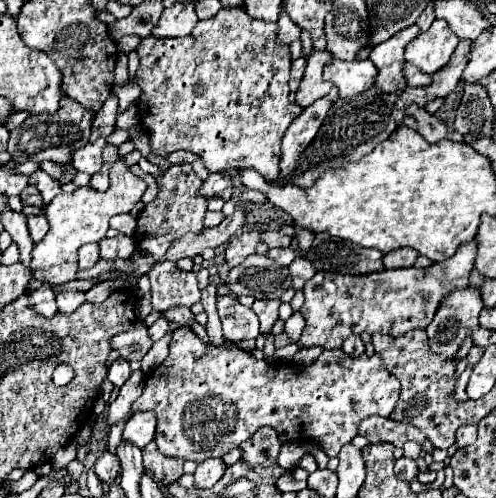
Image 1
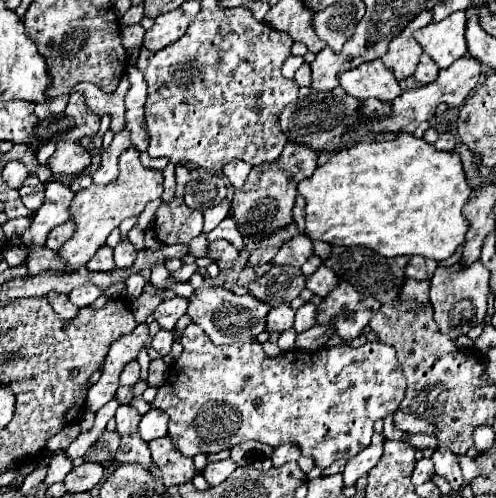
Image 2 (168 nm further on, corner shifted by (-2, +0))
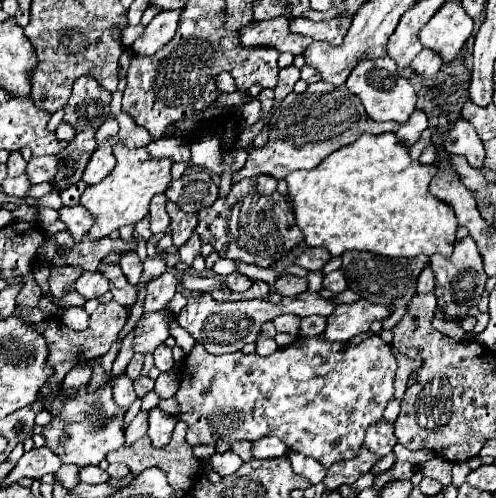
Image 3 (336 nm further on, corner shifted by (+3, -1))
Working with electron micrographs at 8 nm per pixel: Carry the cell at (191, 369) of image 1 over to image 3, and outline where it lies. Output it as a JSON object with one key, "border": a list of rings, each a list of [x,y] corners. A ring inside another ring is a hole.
{"border":[[[377,335],[367,337],[359,345],[329,343],[323,337],[307,337],[293,341],[289,347],[277,349],[269,357],[257,353],[245,355],[235,351],[229,355],[211,355],[203,345],[195,343],[185,357],[185,371],[175,399],[181,407],[179,421],[187,423],[187,443],[217,445],[219,441],[259,441],[263,437],[279,437],[291,451],[317,459],[325,469],[337,461],[355,459],[363,445],[365,431],[383,417],[387,403],[393,399],[393,377],[397,359],[391,347]]]}

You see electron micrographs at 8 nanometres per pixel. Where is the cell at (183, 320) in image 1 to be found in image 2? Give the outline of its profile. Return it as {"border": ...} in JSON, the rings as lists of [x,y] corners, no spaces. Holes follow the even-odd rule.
{"border":[[[172,298],[172,300],[164,300],[156,312],[154,312],[154,320],[160,324],[160,328],[164,330],[174,330],[178,318],[182,314],[186,314],[188,308],[188,300],[186,298]]]}

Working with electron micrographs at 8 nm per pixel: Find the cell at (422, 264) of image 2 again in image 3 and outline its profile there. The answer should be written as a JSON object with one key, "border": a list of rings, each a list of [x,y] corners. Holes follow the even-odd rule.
{"border":[[[427,265],[427,267],[419,273],[419,279],[417,279],[417,293],[431,293],[433,287],[435,287],[433,271],[431,271],[431,267]]]}

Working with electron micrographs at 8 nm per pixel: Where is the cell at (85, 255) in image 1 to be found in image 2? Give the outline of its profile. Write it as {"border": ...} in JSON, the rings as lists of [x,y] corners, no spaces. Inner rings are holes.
{"border":[[[102,246],[86,266],[88,270],[96,270],[96,272],[112,272],[116,268],[114,250],[110,246]]]}

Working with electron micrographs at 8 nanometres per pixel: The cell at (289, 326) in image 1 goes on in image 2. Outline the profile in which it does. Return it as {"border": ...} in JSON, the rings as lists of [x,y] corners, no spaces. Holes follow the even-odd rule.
{"border":[[[304,304],[298,312],[296,312],[296,320],[294,320],[294,330],[296,332],[304,332],[308,328],[312,328],[316,324],[316,316],[318,316],[318,308],[314,304]]]}

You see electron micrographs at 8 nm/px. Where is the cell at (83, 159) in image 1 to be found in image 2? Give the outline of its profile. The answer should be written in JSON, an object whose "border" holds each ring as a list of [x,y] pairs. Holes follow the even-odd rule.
{"border":[[[58,142],[56,152],[48,158],[52,174],[74,174],[88,168],[92,162],[90,154],[78,142]]]}

